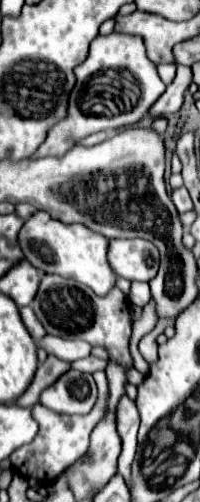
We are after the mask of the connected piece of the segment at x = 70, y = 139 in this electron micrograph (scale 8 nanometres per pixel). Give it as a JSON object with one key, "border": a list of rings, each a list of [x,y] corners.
{"border":[[[109,33],[97,35],[91,41],[89,57],[75,69],[77,83],[69,95],[67,117],[59,121],[47,133],[47,139],[29,159],[39,157],[63,157],[77,139],[103,129],[117,129],[141,121],[151,105],[163,95],[165,83],[157,75],[157,67],[145,53],[143,39],[139,35]]]}

